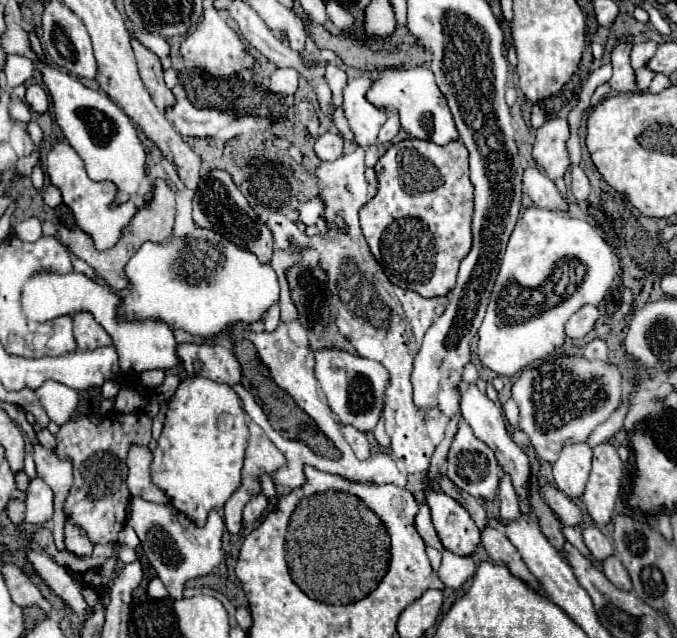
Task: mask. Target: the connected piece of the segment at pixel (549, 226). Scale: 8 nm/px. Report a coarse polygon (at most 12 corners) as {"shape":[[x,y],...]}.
{"shape":[[528,207],[478,329],[512,377],[616,277],[598,227]]}

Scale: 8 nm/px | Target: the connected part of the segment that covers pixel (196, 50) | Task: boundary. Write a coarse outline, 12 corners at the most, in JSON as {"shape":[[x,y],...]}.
{"shape":[[216,9],[203,12],[180,53],[214,77],[254,65]]}

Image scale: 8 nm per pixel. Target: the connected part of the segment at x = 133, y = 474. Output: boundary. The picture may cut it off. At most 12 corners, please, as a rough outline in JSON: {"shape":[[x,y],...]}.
{"shape":[[128,451],[128,489],[144,501],[170,503],[150,479],[152,451]]}

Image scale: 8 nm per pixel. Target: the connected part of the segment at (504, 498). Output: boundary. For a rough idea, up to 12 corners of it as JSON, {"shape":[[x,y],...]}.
{"shape":[[500,473],[500,517],[520,515],[518,495],[510,475]]}

